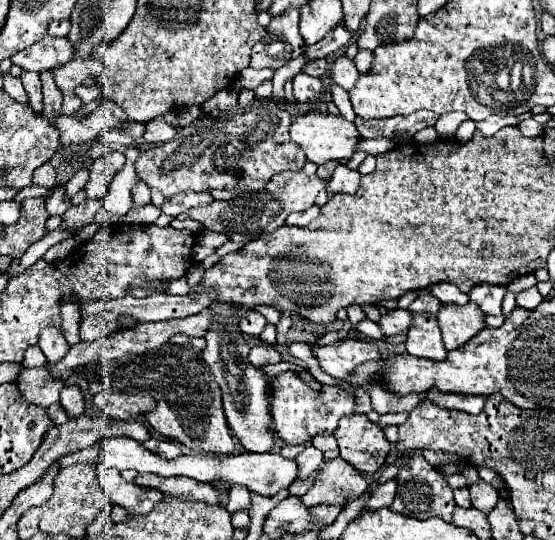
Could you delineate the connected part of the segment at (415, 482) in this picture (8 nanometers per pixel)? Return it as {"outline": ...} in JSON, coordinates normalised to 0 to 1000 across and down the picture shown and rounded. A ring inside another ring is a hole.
{"outline":[[[742,833],[742,837],[728,837],[724,841],[724,870],[717,870],[714,878],[714,893],[717,893],[717,907],[714,907],[714,922],[703,937],[706,948],[721,948],[728,956],[750,956],[750,959],[771,959],[782,956],[775,952],[778,941],[804,941],[804,959],[814,959],[814,944],[818,944],[818,922],[814,922],[814,904],[807,900],[807,889],[800,878],[793,878],[789,870],[782,870],[760,844],[760,833]]]}

